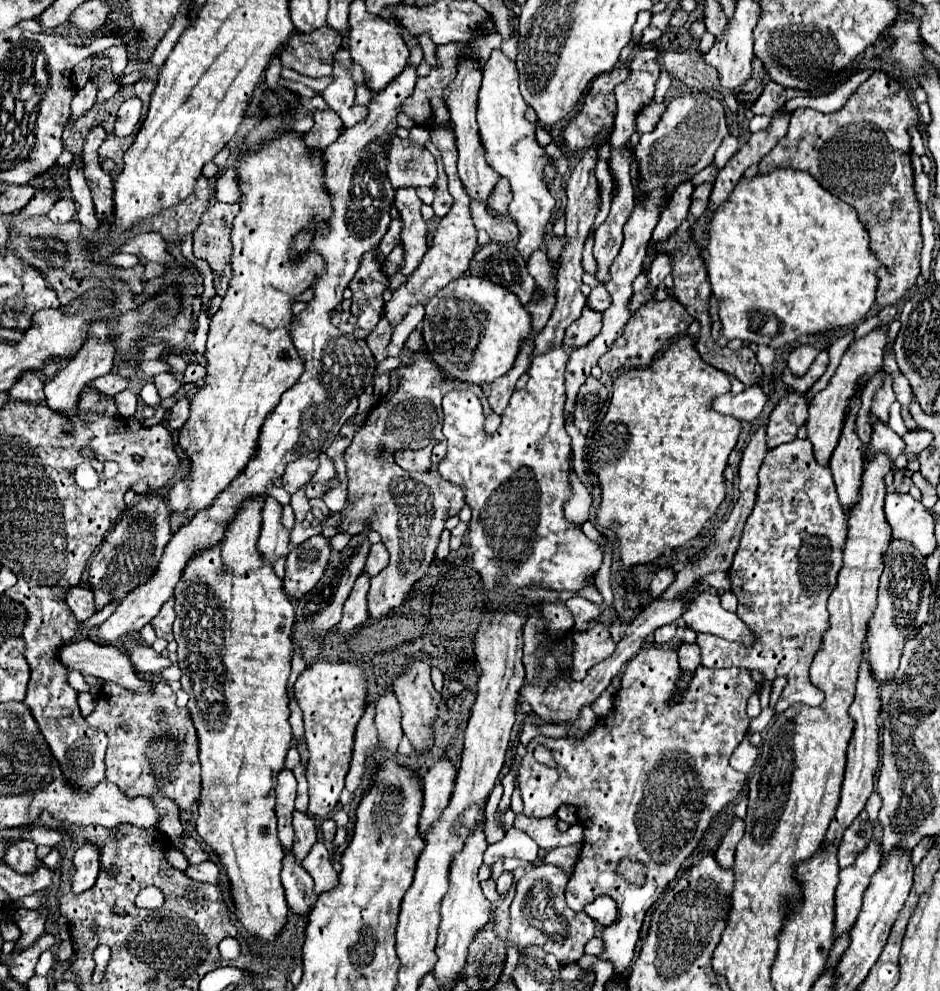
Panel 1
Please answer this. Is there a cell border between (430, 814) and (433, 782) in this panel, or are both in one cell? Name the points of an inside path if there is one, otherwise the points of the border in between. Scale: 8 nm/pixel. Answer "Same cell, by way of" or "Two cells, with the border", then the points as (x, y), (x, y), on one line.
Same cell, by way of (432, 798)

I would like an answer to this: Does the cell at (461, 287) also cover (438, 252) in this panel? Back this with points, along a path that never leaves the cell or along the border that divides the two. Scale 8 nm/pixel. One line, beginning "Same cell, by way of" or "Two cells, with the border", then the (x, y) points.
Two cells, with the border (425, 305), (430, 298), (436, 295), (436, 292), (439, 292), (452, 280), (456, 280), (456, 278), (464, 275)

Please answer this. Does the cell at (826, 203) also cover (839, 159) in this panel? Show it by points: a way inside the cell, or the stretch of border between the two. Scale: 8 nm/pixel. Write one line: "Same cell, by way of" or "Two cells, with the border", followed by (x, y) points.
Two cells, with the border (780, 168), (793, 168), (794, 170), (809, 172), (828, 192), (831, 192), (834, 196), (837, 196), (840, 200), (856, 209), (858, 218), (870, 237)

